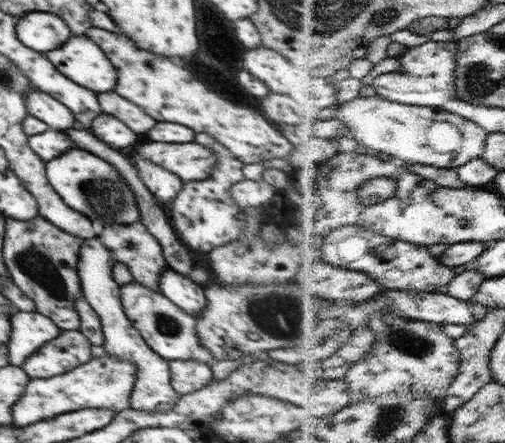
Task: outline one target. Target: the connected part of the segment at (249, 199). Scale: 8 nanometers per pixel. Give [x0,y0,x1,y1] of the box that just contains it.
[229,179,277,211]

